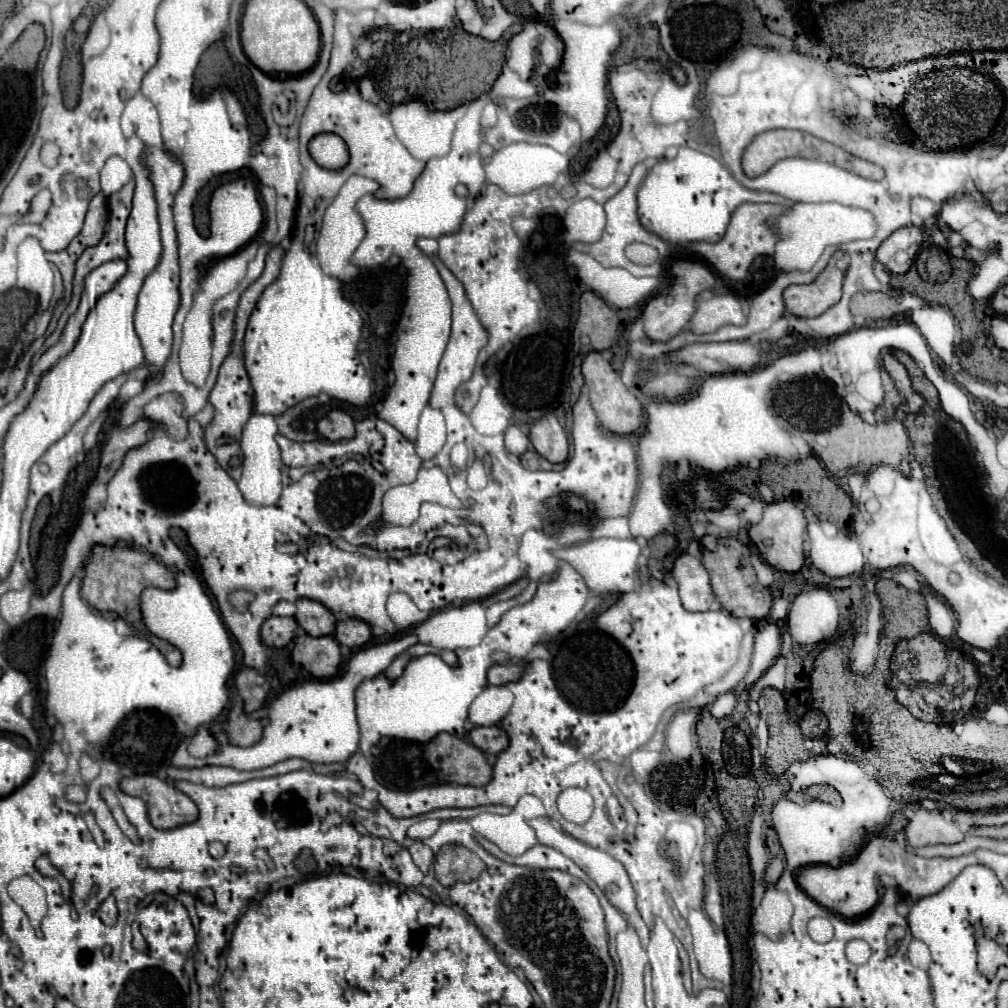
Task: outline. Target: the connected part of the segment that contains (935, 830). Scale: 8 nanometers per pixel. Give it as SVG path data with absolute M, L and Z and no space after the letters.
M918 809L906 825L906 839L912 847L924 847L938 843L958 843L964 839L964 833L952 821L946 821L940 811Z

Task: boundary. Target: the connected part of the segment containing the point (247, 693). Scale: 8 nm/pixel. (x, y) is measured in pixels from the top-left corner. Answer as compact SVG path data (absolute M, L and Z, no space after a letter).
M248 667L240 669L234 675L234 687L244 701L244 711L246 713L258 711L264 705L268 689L270 689L266 677L260 675L256 669L248 669Z

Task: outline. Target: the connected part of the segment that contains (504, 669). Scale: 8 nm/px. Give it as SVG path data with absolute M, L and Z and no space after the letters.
M492 665L488 669L488 685L506 685L510 681L516 681L522 675L524 665Z

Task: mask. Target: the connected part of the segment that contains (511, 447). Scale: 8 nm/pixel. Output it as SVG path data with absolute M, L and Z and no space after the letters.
M516 425L508 427L508 431L506 431L506 435L504 435L504 443L506 443L506 451L512 453L512 455L518 455L518 457L520 457L520 455L528 449L528 445L530 445L528 435L524 435Z

